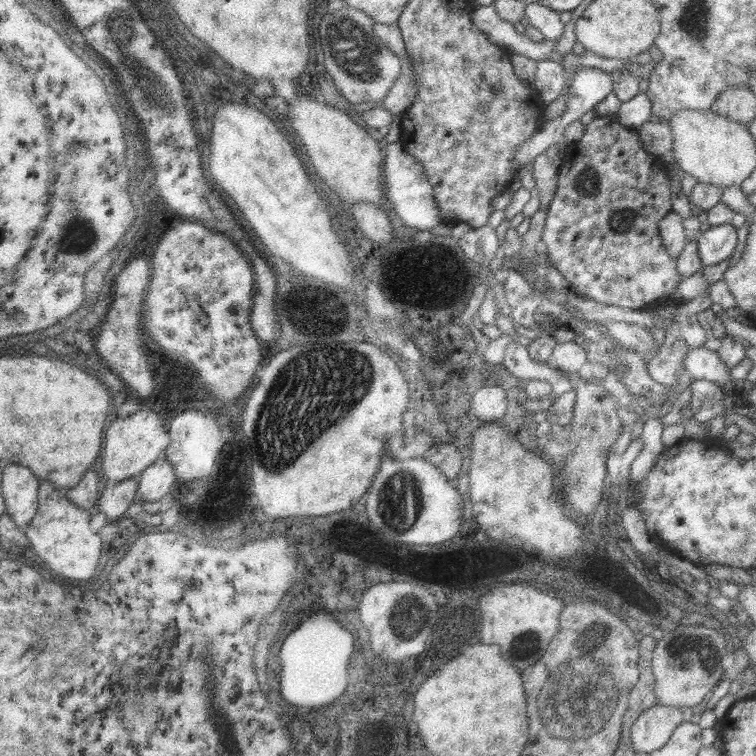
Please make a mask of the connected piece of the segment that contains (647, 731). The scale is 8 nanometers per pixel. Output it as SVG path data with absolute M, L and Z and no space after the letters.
M654 705L640 713L631 729L632 748L650 754L662 748L683 722L683 711L672 706Z

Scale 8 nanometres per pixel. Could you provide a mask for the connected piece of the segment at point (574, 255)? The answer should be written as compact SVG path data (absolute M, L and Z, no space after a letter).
M600 115L585 125L585 131L580 140L569 144L563 164L559 169L558 189L552 198L552 202L547 207L541 246L547 255L548 261L569 282L572 295L577 296L579 299L594 300L598 304L620 306L630 310L650 310L662 301L670 301L674 288L680 284L681 276L676 269L677 260L671 258L670 254L664 249L660 234L658 234L658 221L664 218L666 214L672 212L671 180L667 166L662 164L662 161L655 155L646 152L642 148L642 142L640 142L640 138L638 138L635 130L622 126L614 116Z

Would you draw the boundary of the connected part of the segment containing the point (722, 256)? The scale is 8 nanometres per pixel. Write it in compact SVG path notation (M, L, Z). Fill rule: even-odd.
M730 224L705 230L698 242L698 255L702 266L712 266L726 261L737 247L736 228Z

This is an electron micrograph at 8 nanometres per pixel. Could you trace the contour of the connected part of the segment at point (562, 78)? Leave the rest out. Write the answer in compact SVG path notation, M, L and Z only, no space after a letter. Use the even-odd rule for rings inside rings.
M551 59L537 63L533 88L538 92L542 103L548 105L556 100L562 91L568 87L570 73L564 65Z

